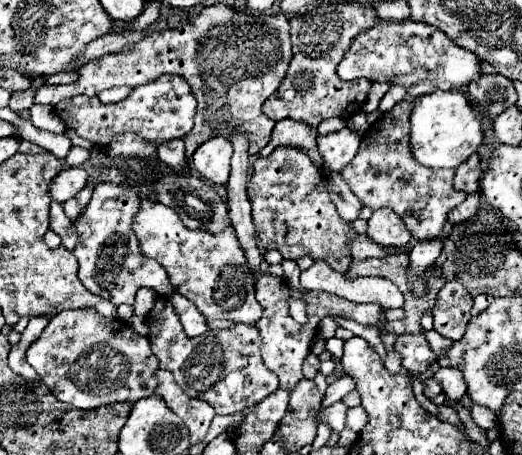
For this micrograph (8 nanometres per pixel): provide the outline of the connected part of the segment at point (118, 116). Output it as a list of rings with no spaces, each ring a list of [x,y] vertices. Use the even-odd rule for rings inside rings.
[[[162,74],[154,82],[134,88],[124,100],[116,104],[102,104],[98,98],[80,94],[68,100],[60,100],[54,106],[54,112],[60,116],[66,128],[72,128],[78,136],[90,140],[96,148],[108,148],[112,138],[124,132],[134,132],[152,146],[160,146],[164,142],[184,138],[192,130],[196,98],[192,96],[190,86],[182,76]]]

